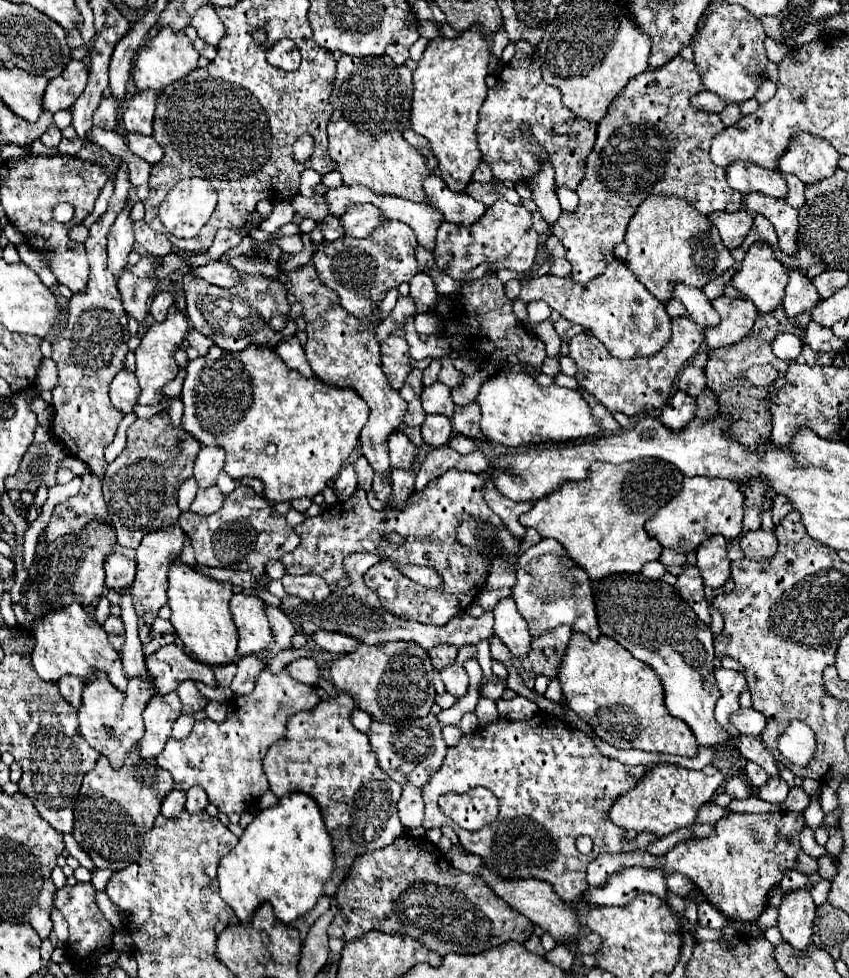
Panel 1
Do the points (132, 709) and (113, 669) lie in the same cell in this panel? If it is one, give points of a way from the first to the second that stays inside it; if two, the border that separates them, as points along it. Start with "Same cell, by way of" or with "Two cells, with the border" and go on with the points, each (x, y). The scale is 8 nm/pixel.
Two cells, with the border (85, 681), (88, 681), (95, 671), (101, 671), (109, 676), (109, 681), (118, 690), (125, 691), (127, 689), (127, 678)

